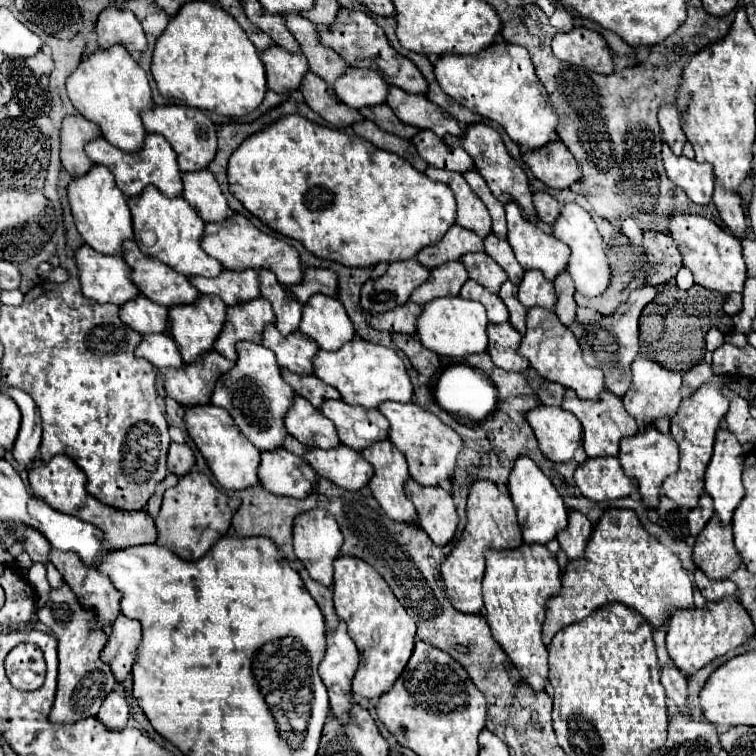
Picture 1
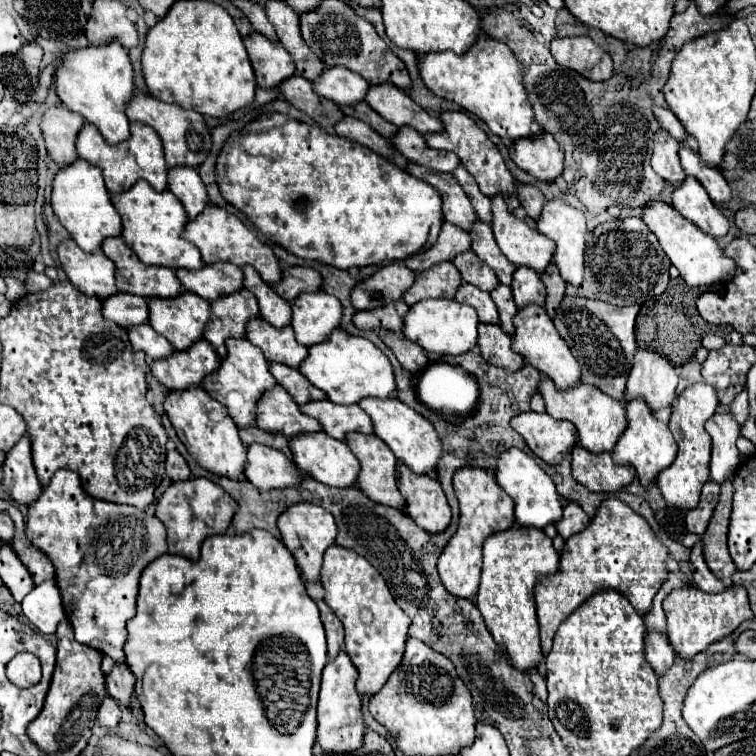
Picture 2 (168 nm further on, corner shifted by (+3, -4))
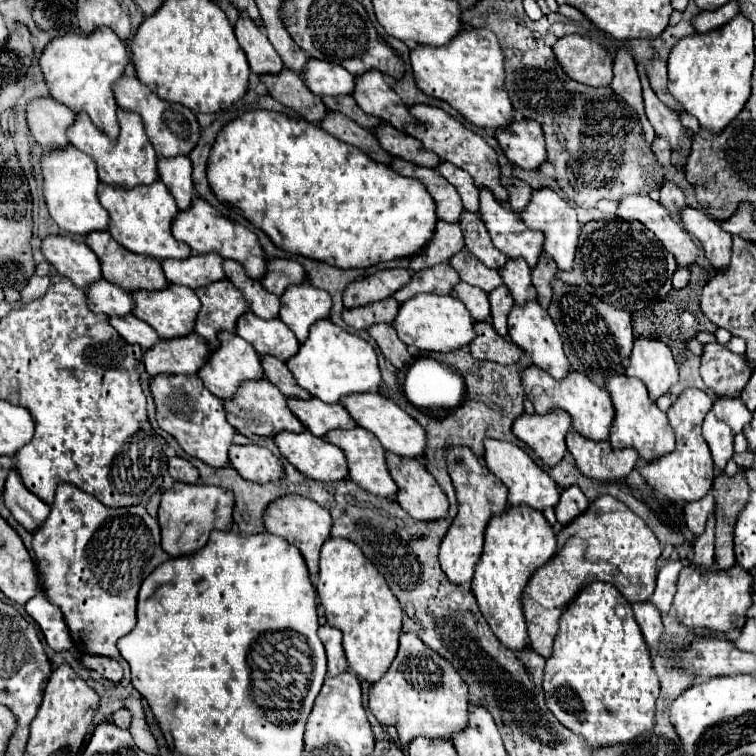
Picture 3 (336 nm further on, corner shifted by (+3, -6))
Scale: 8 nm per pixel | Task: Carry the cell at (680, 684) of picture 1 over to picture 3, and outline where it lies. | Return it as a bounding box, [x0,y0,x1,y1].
[632,601,664,647]

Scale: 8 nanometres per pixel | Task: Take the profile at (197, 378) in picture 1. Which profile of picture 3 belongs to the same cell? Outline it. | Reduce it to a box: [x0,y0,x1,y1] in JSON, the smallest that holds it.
[144,333,210,377]

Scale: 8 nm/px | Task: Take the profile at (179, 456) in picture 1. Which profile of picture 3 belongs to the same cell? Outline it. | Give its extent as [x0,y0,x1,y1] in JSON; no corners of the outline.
[168,457,198,483]

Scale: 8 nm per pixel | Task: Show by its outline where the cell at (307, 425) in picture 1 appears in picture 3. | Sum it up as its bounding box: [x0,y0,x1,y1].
[224,379,306,439]

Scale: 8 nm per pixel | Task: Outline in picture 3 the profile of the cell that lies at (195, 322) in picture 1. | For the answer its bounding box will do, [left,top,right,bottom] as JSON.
[132,285,200,339]

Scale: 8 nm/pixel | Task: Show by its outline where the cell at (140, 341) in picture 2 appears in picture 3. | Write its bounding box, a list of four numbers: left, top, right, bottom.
[110,315,160,349]

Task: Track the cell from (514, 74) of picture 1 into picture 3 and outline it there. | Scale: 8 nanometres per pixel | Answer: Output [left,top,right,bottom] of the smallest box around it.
[410,29,514,131]

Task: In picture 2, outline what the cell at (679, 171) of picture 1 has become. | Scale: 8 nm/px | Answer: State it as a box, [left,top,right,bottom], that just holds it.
[672,177,728,239]

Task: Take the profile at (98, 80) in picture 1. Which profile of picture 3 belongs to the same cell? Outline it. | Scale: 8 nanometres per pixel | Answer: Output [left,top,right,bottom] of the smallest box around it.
[40,27,130,139]

